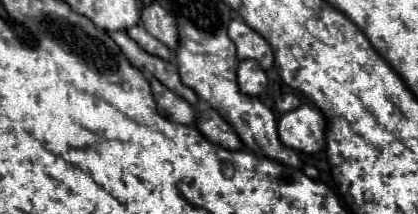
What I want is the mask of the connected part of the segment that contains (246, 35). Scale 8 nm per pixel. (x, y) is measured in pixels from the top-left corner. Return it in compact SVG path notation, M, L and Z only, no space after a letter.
M234 19L228 25L228 35L236 45L238 59L256 59L264 69L272 67L274 63L272 47L260 33L250 29L242 19Z

